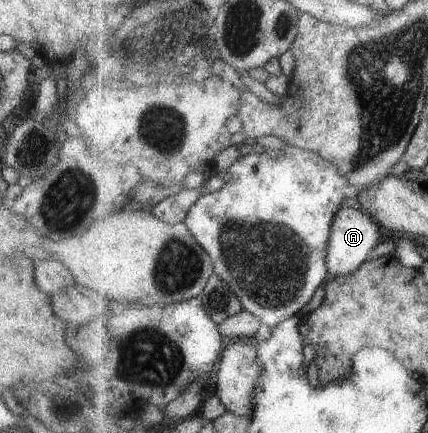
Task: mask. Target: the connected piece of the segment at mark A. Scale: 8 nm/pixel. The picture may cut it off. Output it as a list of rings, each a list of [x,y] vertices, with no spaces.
[[[342,206],[335,215],[329,245],[327,245],[327,269],[330,277],[355,274],[367,262],[371,251],[377,249],[383,241],[381,227],[369,217],[369,214],[363,215],[361,208],[351,209]]]

